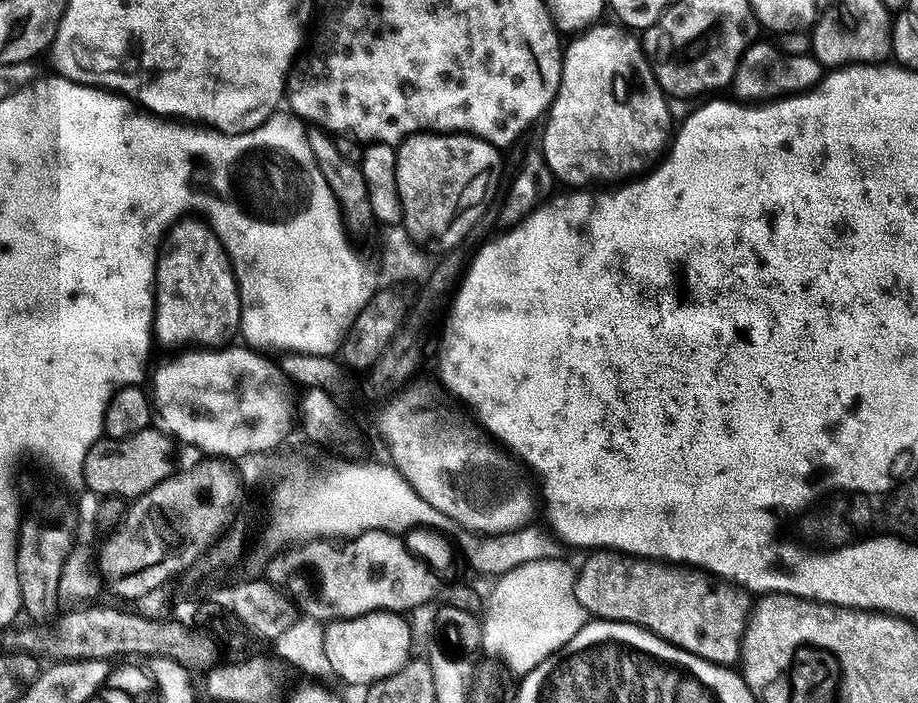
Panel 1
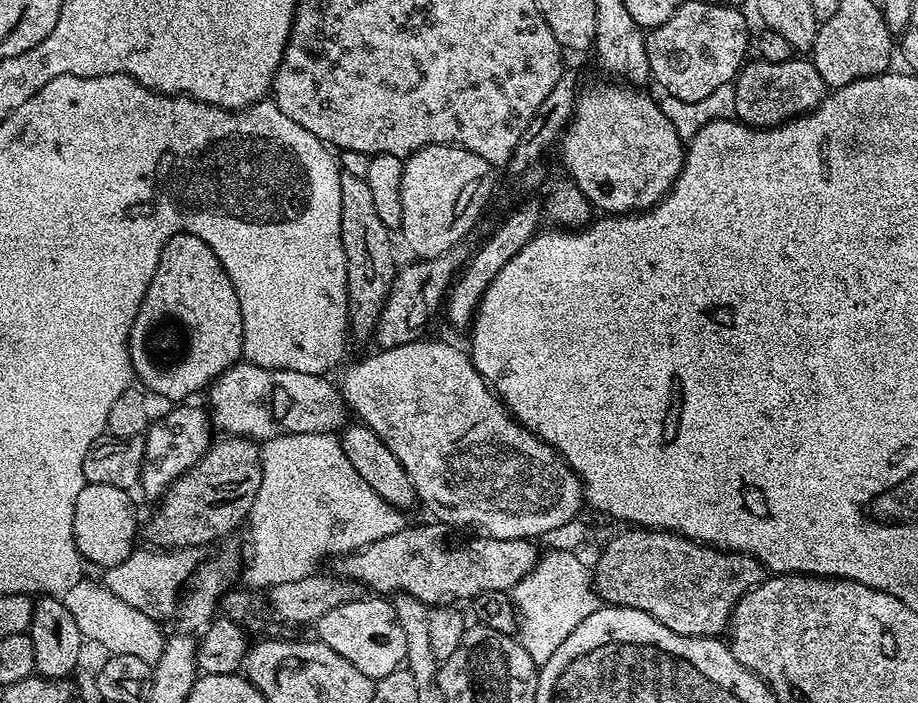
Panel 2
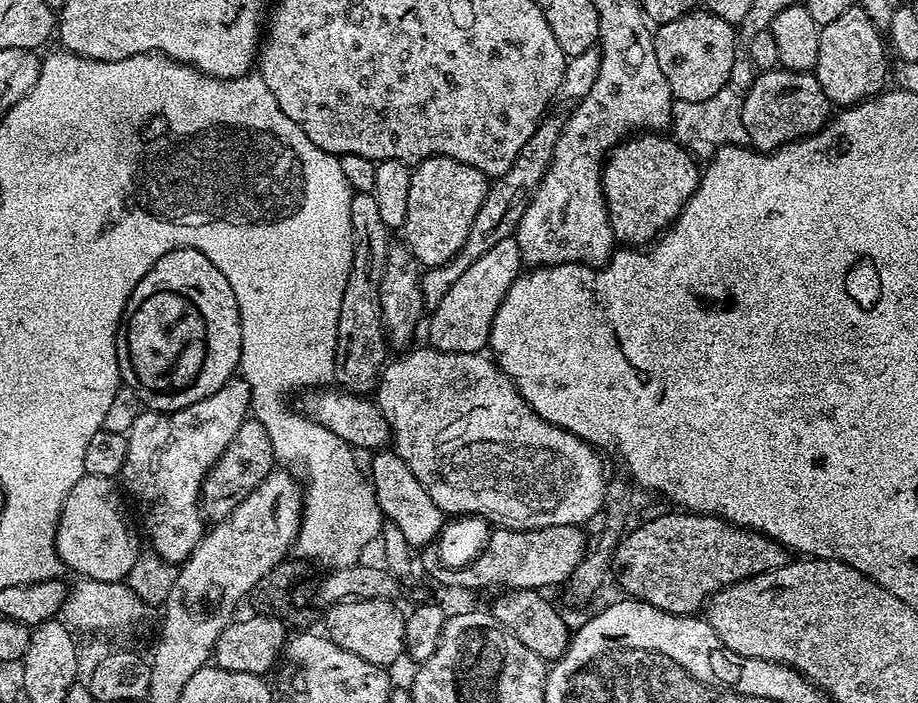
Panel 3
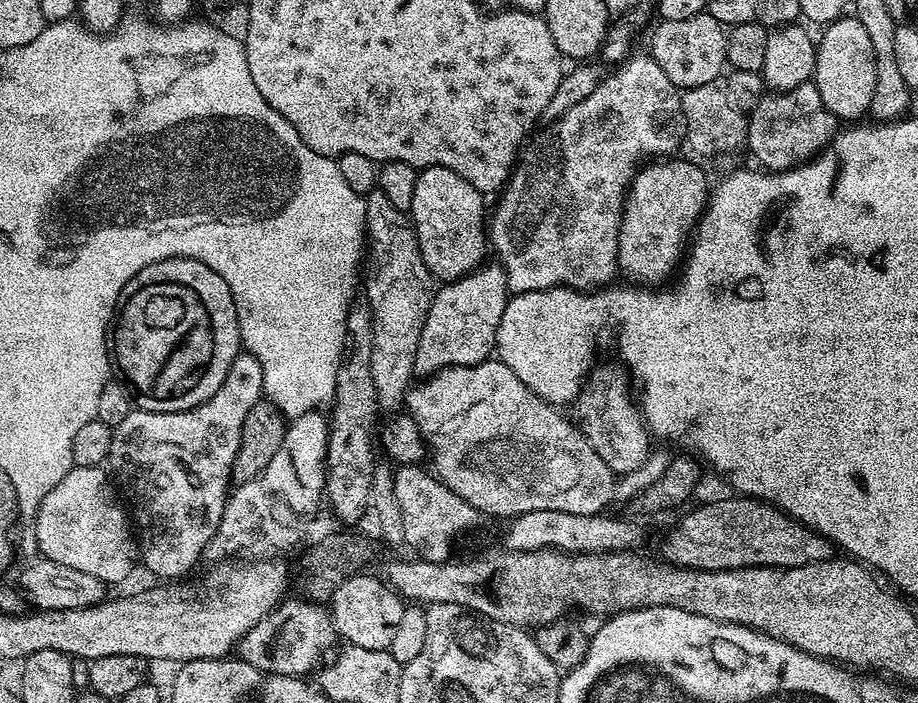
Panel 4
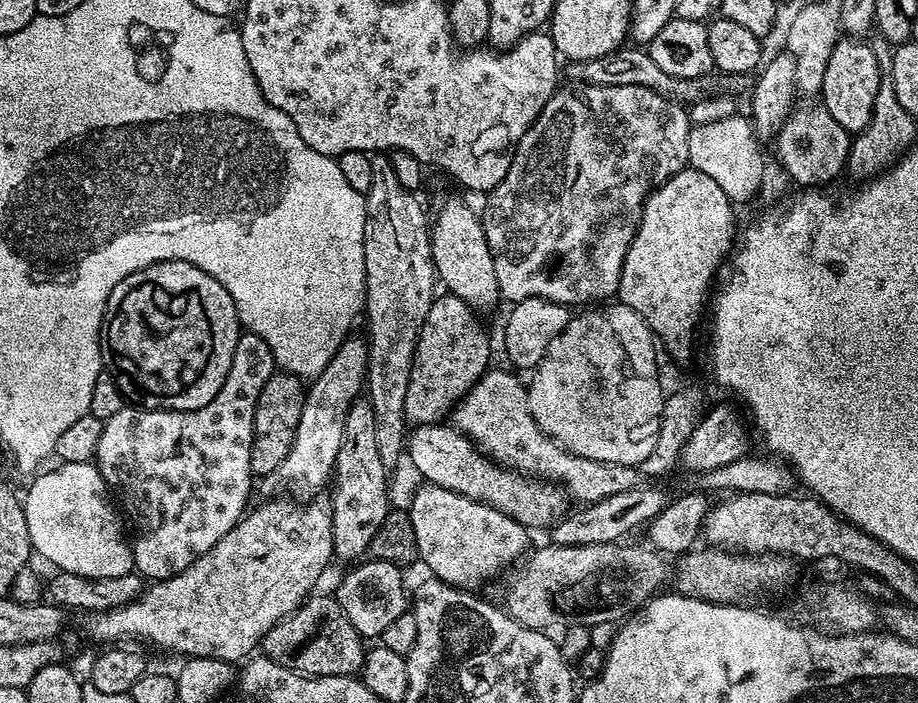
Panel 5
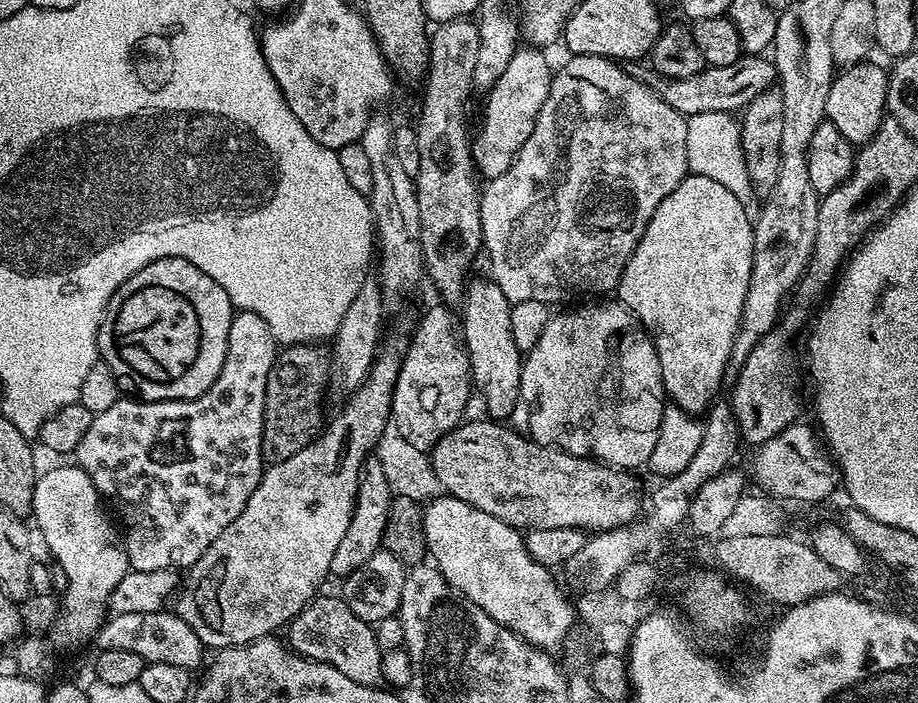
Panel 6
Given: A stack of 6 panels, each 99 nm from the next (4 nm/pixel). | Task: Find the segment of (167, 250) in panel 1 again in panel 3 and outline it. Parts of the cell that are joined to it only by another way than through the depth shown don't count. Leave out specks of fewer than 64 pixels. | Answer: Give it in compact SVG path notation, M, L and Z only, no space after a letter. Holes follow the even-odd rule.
M176 248L134 286L124 307L122 334L116 337L116 353L123 387L138 394L145 409L167 414L177 412L194 402L202 402L237 375L242 350L242 330L238 302L230 282L206 254L193 248Z

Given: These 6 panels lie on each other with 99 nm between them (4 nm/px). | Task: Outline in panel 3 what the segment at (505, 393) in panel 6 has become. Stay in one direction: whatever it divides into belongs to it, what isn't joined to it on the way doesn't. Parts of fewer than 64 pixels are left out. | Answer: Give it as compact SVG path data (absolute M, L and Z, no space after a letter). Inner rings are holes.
M431 156L415 165L410 178L406 222L402 229L411 259L424 268L450 262L466 242L466 234L470 234L470 222L474 222L478 206L482 206L486 198L488 185L489 181L481 172L454 158Z

